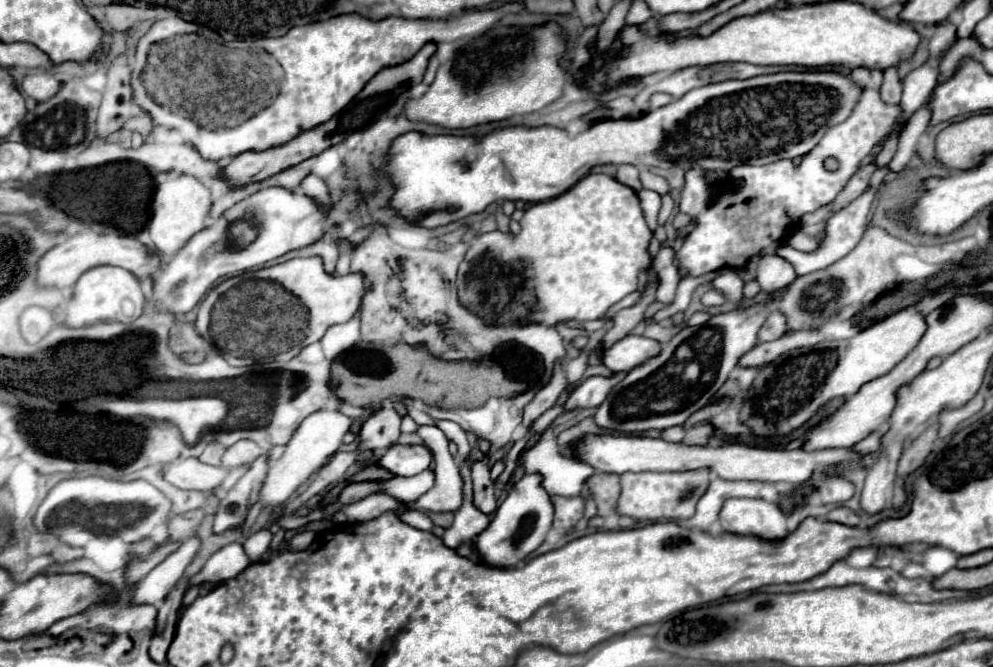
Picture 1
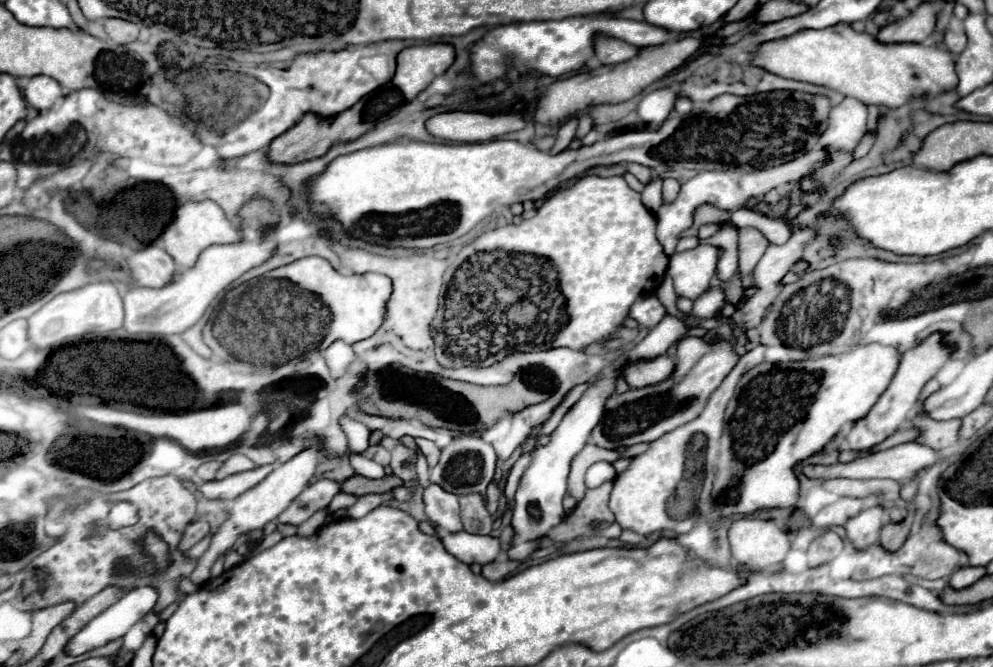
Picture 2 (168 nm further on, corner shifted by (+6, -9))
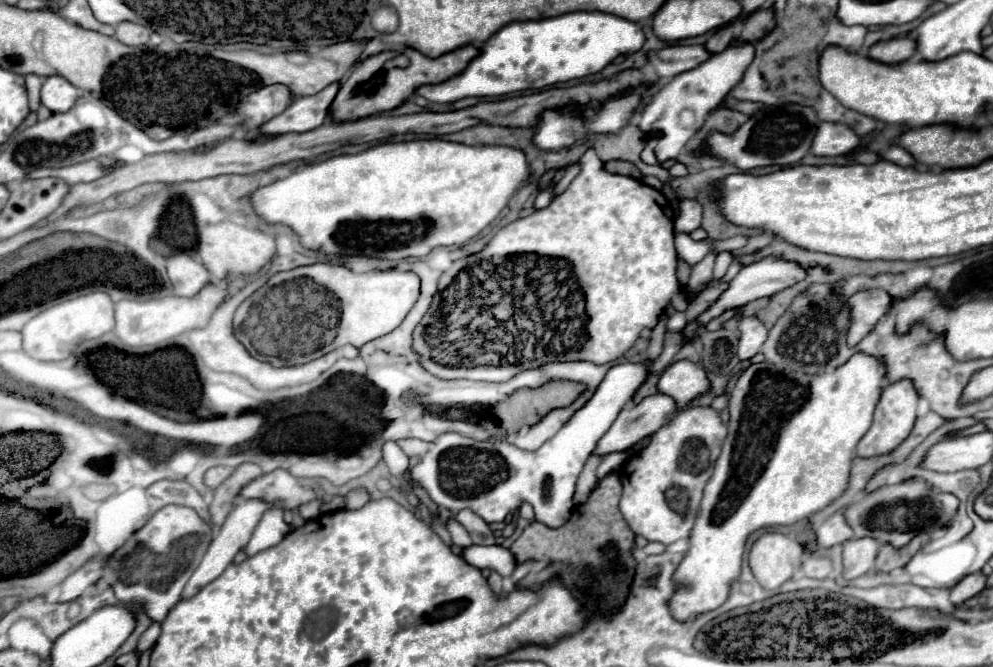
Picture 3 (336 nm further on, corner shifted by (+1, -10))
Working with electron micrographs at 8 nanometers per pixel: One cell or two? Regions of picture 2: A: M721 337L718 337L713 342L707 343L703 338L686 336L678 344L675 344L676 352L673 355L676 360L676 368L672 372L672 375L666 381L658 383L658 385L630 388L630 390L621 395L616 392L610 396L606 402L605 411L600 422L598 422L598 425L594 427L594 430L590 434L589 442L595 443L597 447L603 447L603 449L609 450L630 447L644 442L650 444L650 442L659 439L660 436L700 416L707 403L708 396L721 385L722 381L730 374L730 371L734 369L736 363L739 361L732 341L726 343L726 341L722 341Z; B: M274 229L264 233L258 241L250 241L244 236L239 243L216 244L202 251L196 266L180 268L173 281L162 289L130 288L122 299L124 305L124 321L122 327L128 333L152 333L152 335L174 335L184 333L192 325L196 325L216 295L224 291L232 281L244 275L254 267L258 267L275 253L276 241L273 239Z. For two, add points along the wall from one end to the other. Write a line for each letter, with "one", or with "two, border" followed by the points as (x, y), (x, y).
A: one
B: one

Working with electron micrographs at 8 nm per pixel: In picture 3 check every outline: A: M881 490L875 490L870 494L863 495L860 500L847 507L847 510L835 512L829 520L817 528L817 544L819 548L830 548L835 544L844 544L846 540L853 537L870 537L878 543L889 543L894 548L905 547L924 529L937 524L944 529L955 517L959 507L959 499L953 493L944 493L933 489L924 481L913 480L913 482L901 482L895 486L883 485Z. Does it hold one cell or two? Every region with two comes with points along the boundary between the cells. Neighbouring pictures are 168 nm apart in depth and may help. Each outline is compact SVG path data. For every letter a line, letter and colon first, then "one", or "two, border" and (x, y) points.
A: two, border (845, 510), (845, 521), (852, 529), (854, 536)

